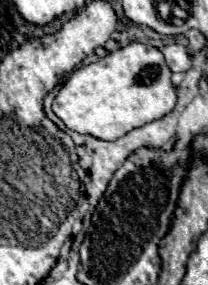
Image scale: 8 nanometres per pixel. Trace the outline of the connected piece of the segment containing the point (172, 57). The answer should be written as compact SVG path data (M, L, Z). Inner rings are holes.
M170 43L170 45L164 45L162 47L162 55L166 59L166 65L170 67L170 71L178 71L178 73L184 73L190 69L190 55L188 55L188 49L184 45L178 45L178 43Z

